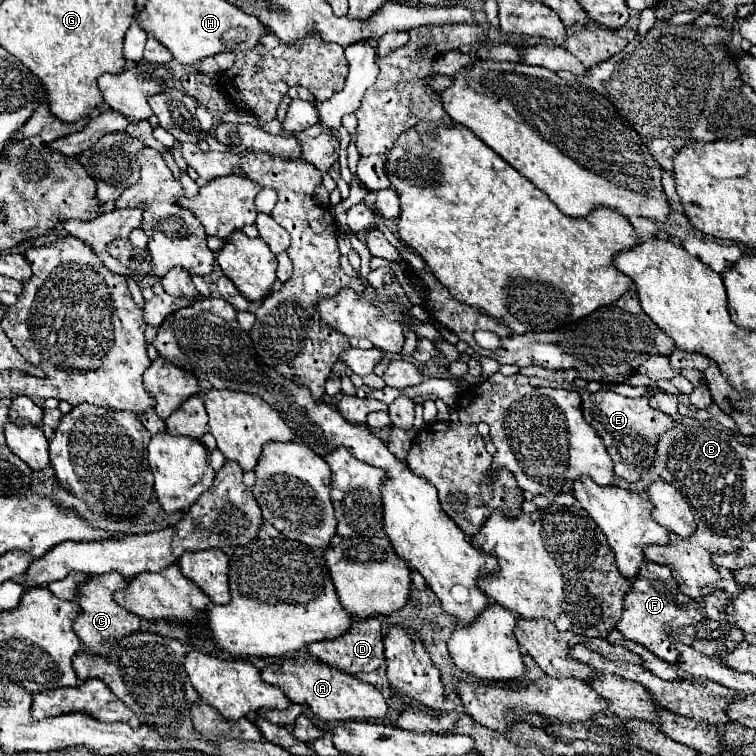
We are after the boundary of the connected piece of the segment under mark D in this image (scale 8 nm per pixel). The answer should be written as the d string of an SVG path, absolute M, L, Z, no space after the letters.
M369 617L369 619L357 619L353 621L351 629L347 633L343 633L337 639L327 639L327 641L317 641L309 645L309 653L345 673L373 673L381 667L385 655L383 655L383 635L381 635L381 623L377 617Z

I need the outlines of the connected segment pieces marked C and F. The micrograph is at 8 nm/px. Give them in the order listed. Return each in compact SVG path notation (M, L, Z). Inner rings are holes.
M105 573L103 577L89 577L87 581L83 581L83 585L79 585L77 595L79 595L79 605L81 605L81 615L73 623L73 631L93 653L105 655L113 641L141 629L141 619L125 611L113 601L113 593L125 585L127 581L119 573Z
M645 561L625 597L623 619L617 623L617 631L625 639L647 647L657 657L669 663L675 663L679 659L679 651L671 643L667 631L673 627L683 627L683 625L697 625L703 619L705 619L703 609L699 609L699 603L695 599L681 595L679 585L675 583L671 571L665 565Z

